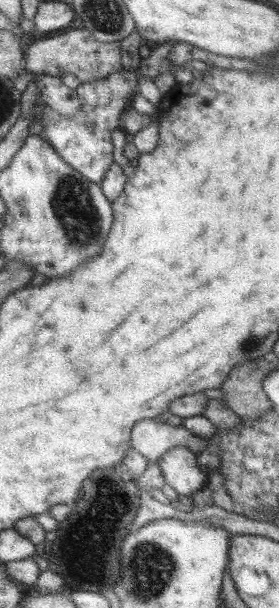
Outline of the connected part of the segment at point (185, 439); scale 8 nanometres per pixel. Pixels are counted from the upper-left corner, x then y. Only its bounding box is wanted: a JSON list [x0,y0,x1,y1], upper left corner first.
[132,418,208,461]

